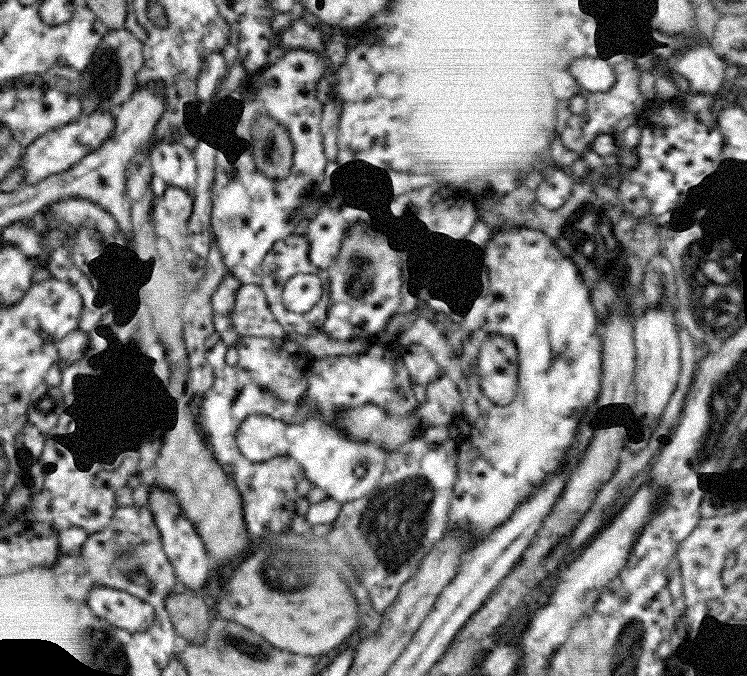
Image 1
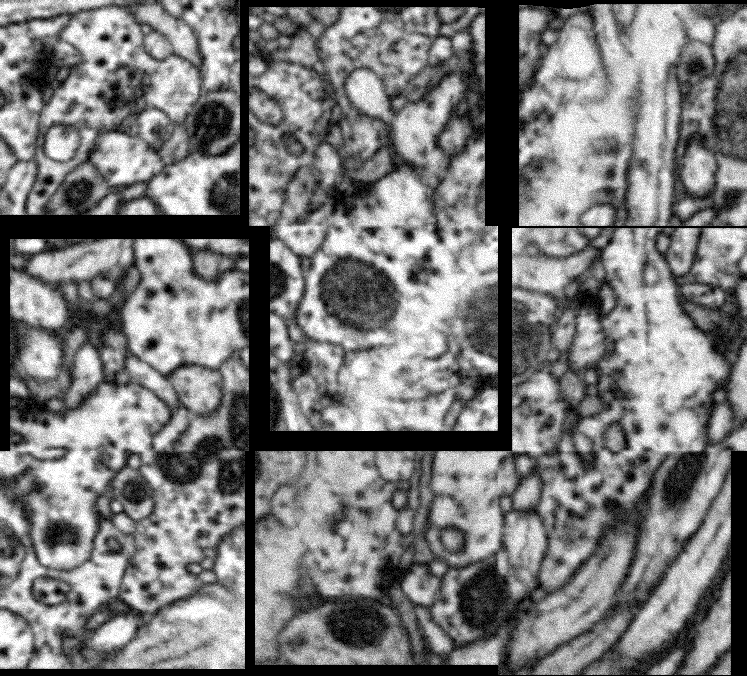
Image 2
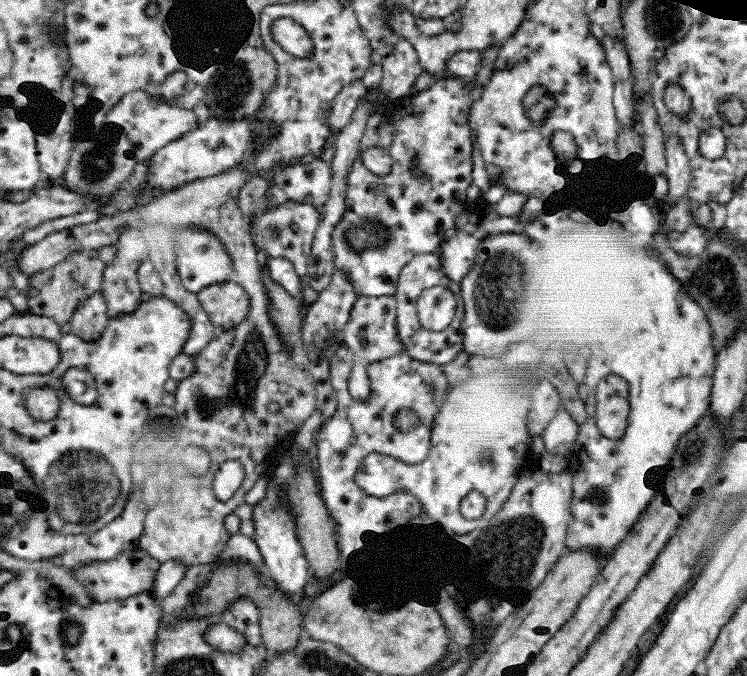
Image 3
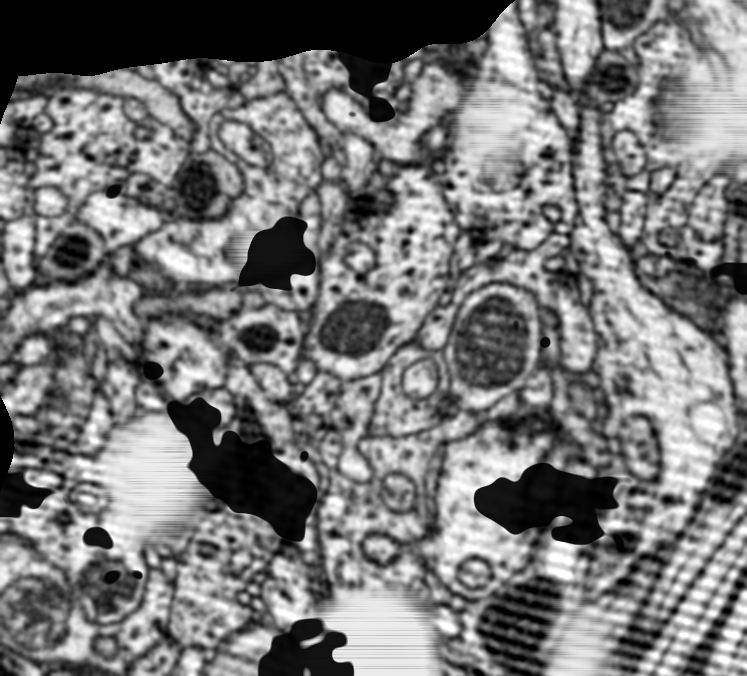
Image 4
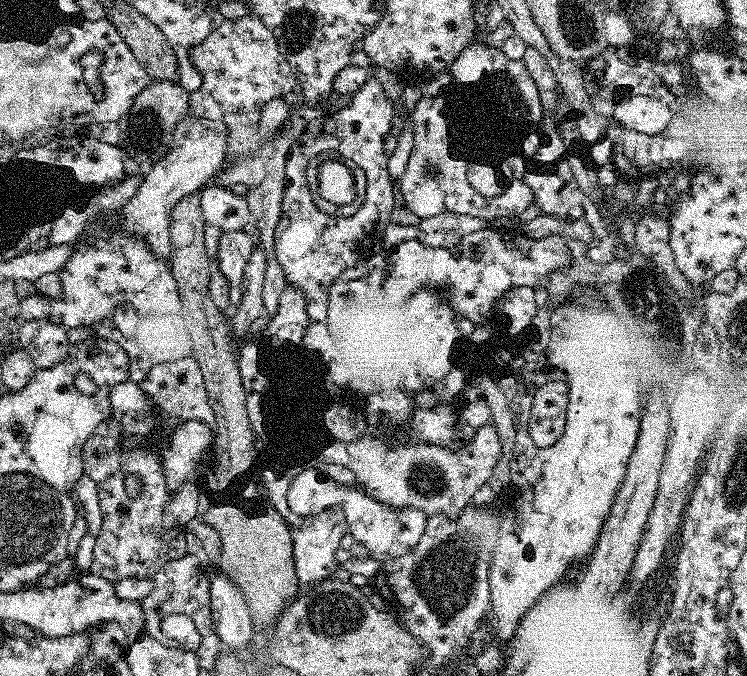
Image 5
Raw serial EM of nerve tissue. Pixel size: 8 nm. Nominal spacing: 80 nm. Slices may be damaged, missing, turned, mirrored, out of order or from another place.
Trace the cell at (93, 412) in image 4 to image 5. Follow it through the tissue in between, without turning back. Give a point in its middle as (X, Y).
(19, 368)

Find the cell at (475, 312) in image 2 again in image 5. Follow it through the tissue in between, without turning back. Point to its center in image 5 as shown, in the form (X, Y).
(404, 473)

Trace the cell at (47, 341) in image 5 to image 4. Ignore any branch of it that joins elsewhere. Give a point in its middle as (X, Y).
(125, 371)

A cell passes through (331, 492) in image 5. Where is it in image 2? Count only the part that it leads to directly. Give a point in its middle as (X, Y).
(516, 424)

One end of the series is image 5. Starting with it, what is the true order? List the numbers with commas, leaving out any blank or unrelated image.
5, 1, 3, 4, 2

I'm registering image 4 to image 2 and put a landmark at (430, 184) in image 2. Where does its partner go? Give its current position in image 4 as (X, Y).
(438, 174)

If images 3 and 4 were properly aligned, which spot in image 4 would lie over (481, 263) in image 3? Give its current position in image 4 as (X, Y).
(467, 326)

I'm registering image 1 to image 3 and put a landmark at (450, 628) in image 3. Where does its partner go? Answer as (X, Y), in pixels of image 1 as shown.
(351, 599)

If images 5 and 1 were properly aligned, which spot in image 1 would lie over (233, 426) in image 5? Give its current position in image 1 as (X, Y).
(177, 375)

